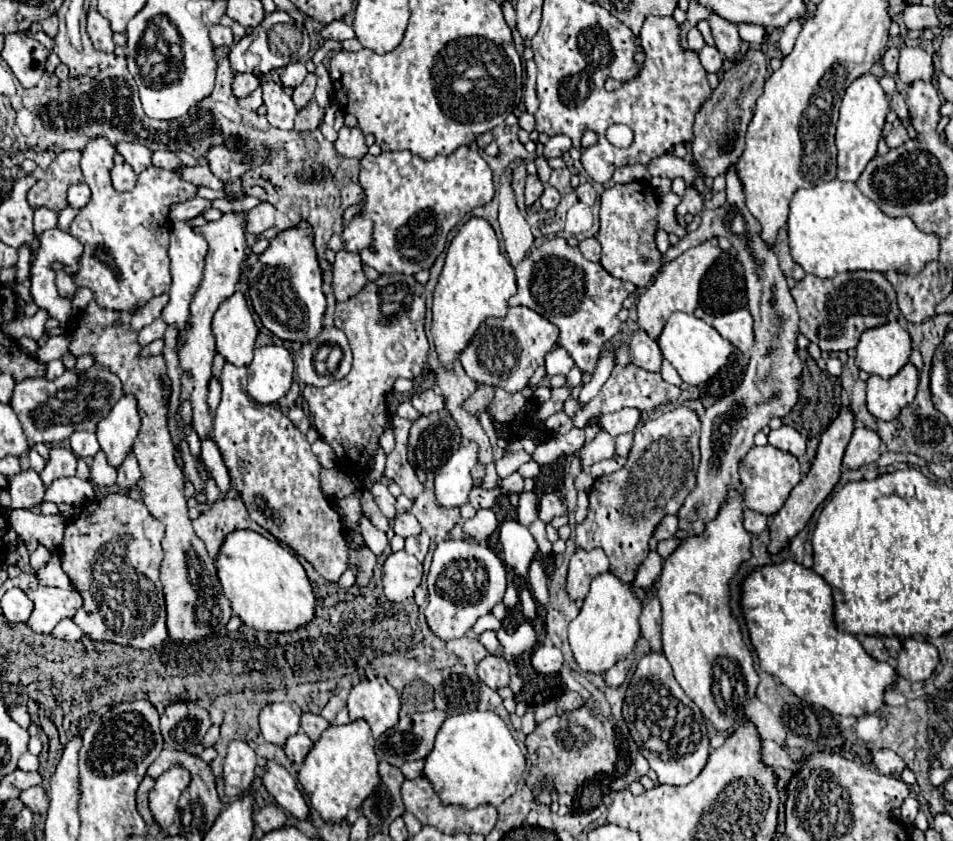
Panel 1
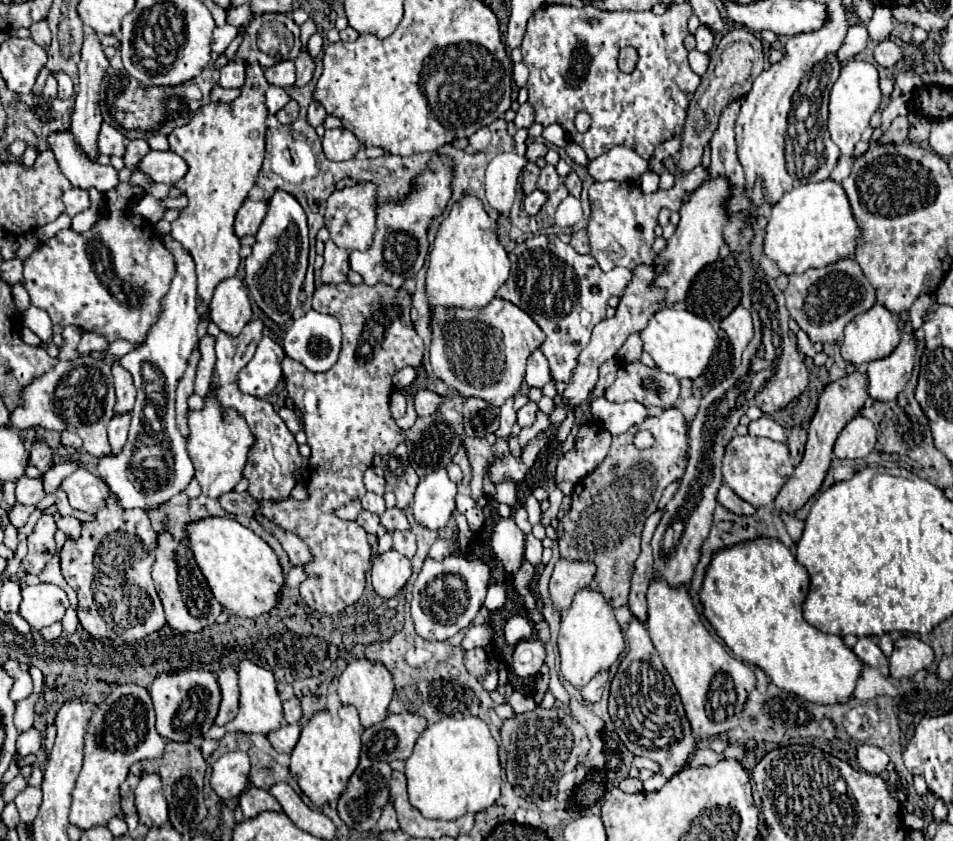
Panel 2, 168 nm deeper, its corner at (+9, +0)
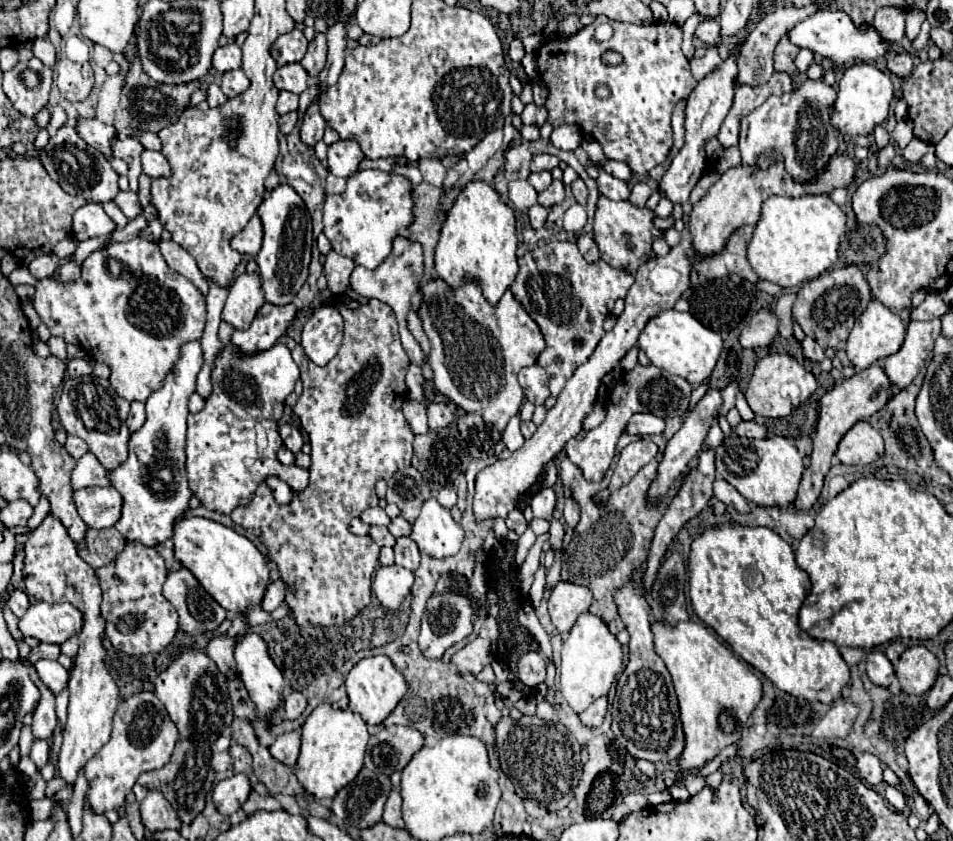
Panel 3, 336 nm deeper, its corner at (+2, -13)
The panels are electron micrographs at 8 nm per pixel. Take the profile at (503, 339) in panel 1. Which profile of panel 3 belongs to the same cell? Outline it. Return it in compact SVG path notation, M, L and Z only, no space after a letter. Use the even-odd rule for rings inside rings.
M439 279L423 285L419 317L431 341L429 365L433 369L435 389L457 407L467 413L481 413L485 421L491 421L503 431L509 419L519 413L525 399L523 387L517 381L519 371L535 365L545 349L535 321L515 301L511 291L501 297L497 307L491 307L475 283L453 291Z

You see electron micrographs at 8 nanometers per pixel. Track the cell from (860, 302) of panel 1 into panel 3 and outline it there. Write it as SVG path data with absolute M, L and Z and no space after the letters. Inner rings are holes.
M843 265L843 267L835 267L835 269L819 275L813 281L807 281L797 291L797 299L795 299L795 305L793 305L793 319L801 325L805 335L813 337L823 349L827 349L827 347L835 349L841 341L847 341L855 321L865 313L869 303L871 303L871 291L869 291L869 285L867 285L861 269L857 265Z

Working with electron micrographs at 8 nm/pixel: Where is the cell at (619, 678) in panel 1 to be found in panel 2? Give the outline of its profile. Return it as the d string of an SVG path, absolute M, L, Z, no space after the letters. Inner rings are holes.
M607 671L596 674L596 676L582 688L582 698L584 698L584 702L588 702L588 704L600 702L600 696L602 696L605 686L608 686L608 683L609 675Z

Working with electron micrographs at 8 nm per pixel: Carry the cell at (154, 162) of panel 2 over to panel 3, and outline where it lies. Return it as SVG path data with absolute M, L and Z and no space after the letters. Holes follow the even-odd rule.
M143 151L143 157L141 157L141 163L143 163L143 173L151 179L159 179L159 177L171 177L171 167L165 159L163 153L157 153L157 151Z

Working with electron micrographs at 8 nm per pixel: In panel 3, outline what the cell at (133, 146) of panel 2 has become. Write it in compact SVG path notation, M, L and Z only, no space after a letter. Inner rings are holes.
M119 135L115 139L115 157L127 161L129 165L129 189L131 191L137 191L137 181L139 181L139 175L141 175L141 153L145 151L145 147L137 141L137 139L131 139L131 137L123 137Z

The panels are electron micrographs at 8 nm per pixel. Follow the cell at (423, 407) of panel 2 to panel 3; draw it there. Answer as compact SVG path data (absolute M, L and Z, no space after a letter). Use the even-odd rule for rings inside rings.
M439 403L427 405L427 417L429 417L429 429L431 431L447 427L455 421L455 415L451 413L451 409L447 405L439 405Z

